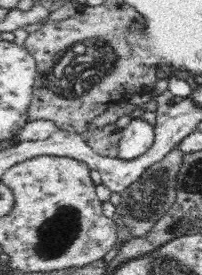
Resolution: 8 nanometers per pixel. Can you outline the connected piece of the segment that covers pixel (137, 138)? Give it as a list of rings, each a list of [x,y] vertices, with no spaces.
[[[134,118],[128,123],[118,143],[117,157],[130,160],[145,153],[154,142],[154,128],[142,118]]]

